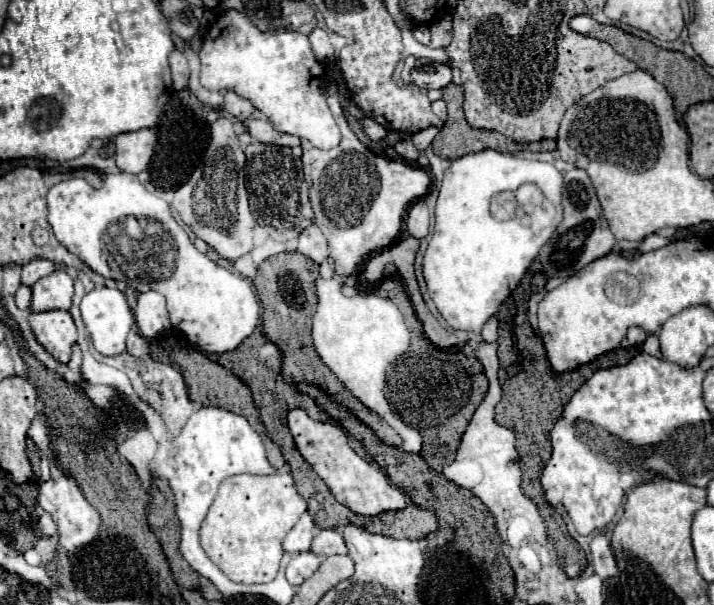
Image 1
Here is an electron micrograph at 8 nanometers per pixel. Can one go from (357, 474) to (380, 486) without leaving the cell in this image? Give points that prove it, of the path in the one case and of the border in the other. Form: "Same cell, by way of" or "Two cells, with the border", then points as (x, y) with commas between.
Same cell, by way of (369, 480)

